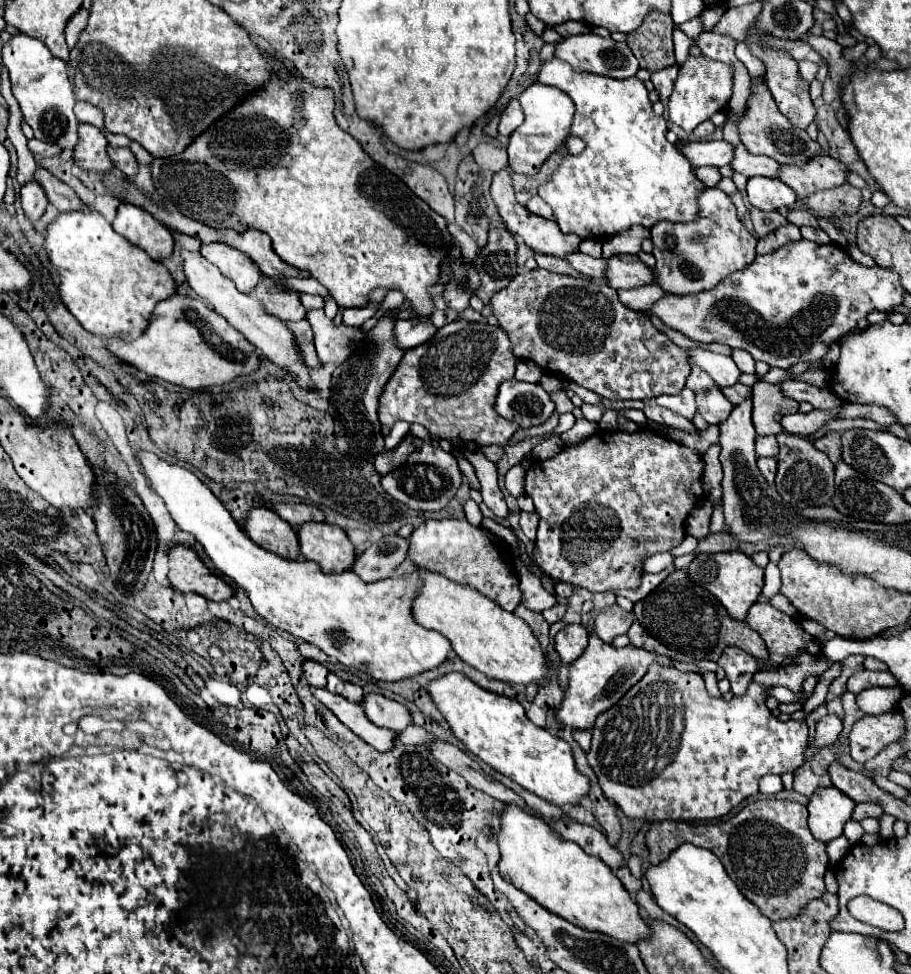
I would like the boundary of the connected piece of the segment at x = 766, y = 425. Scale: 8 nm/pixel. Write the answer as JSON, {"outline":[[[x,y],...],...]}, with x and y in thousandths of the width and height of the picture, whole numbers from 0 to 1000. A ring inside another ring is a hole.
{"outline":[[[831,391],[827,395],[827,436],[831,447],[853,447],[859,443],[857,434],[851,432],[851,424],[875,424],[877,414],[870,410],[859,410],[855,395]]]}

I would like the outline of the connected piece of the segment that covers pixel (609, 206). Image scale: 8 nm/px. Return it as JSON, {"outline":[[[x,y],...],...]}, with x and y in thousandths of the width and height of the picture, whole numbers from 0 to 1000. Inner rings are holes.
{"outline":[[[607,59],[594,67],[589,83],[596,87],[611,89],[620,93],[633,114],[627,130],[629,141],[638,141],[644,151],[636,159],[625,159],[616,171],[607,178],[600,190],[592,192],[592,202],[605,208],[609,217],[609,227],[618,239],[638,241],[638,245],[655,245],[655,243],[673,243],[693,231],[717,233],[721,227],[763,227],[767,223],[767,200],[776,194],[776,190],[763,180],[761,169],[743,155],[739,147],[730,143],[732,126],[728,120],[721,120],[715,112],[715,104],[710,100],[710,91],[706,83],[699,79],[690,81],[671,81],[653,75],[633,73],[625,65]]]}

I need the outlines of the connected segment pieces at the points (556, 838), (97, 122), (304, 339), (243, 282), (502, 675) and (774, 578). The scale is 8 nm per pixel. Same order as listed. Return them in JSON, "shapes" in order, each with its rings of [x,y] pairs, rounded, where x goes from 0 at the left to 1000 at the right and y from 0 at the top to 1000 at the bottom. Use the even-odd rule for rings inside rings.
{"shapes":[[[[557,826],[550,837],[546,866],[550,872],[550,896],[605,937],[642,956],[655,956],[682,968],[697,970],[712,962],[710,946],[675,896],[658,880],[649,880],[633,866],[620,863],[598,843]]],[[[85,104],[82,108],[82,118],[87,122],[87,126],[100,126],[104,130],[114,130],[114,118],[111,118],[111,112],[102,110],[100,106],[93,104]]],[[[330,328],[330,330],[324,330],[324,332],[317,332],[317,336],[322,336],[322,342],[326,344],[326,352],[330,352],[330,360],[335,364],[335,373],[341,375],[341,377],[352,377],[352,371],[346,362],[346,354],[344,354],[344,342],[341,342],[341,336],[339,336],[339,330],[337,328]]],[[[236,247],[225,249],[221,254],[221,262],[238,272],[247,284],[251,284],[265,301],[273,301],[286,286],[286,278],[282,270],[278,270],[269,260],[258,256],[251,249]]],[[[458,582],[453,584],[453,588],[458,588],[467,597],[458,615],[453,617],[456,638],[469,646],[477,646],[484,652],[488,652],[495,658],[497,668],[510,681],[537,693],[537,697],[554,701],[565,701],[574,705],[581,701],[587,703],[603,701],[605,687],[598,677],[598,670],[574,636],[546,623],[526,607],[519,607],[517,603],[506,603],[488,594],[486,590],[471,588]]],[[[844,576],[840,582],[840,603],[838,603],[838,615],[846,615],[851,609],[855,609],[855,601],[857,601],[857,592],[855,592],[855,582],[853,578]]]]}

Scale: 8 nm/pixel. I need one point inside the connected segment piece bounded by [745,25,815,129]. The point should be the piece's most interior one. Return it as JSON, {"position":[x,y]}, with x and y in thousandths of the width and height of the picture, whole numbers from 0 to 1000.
{"position":[867,93]}

